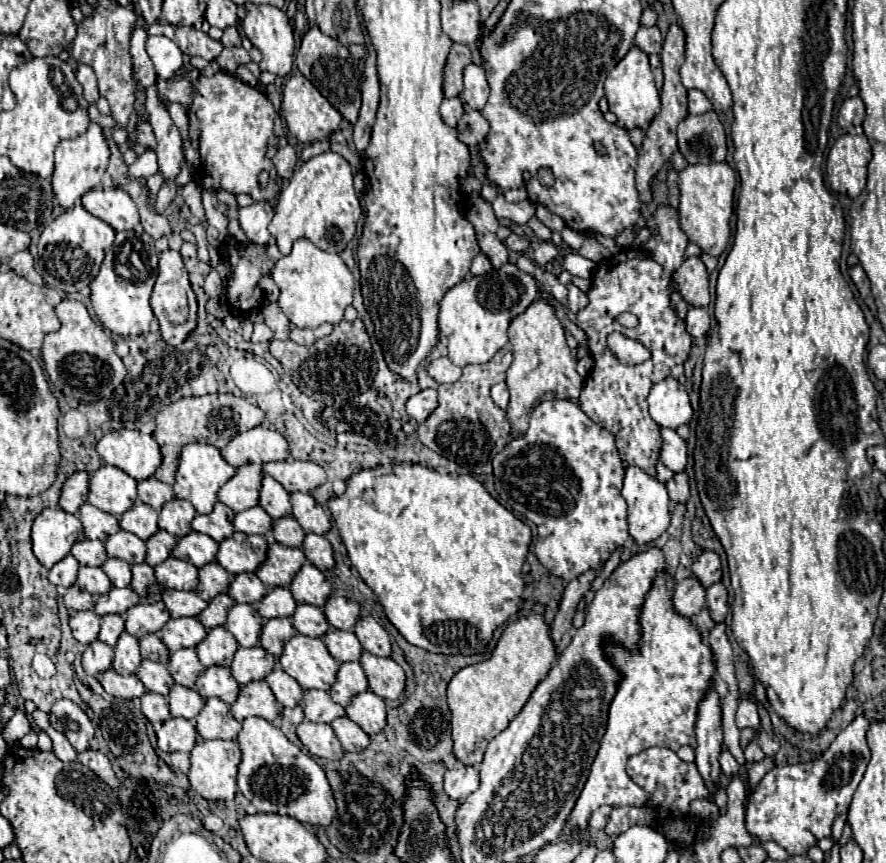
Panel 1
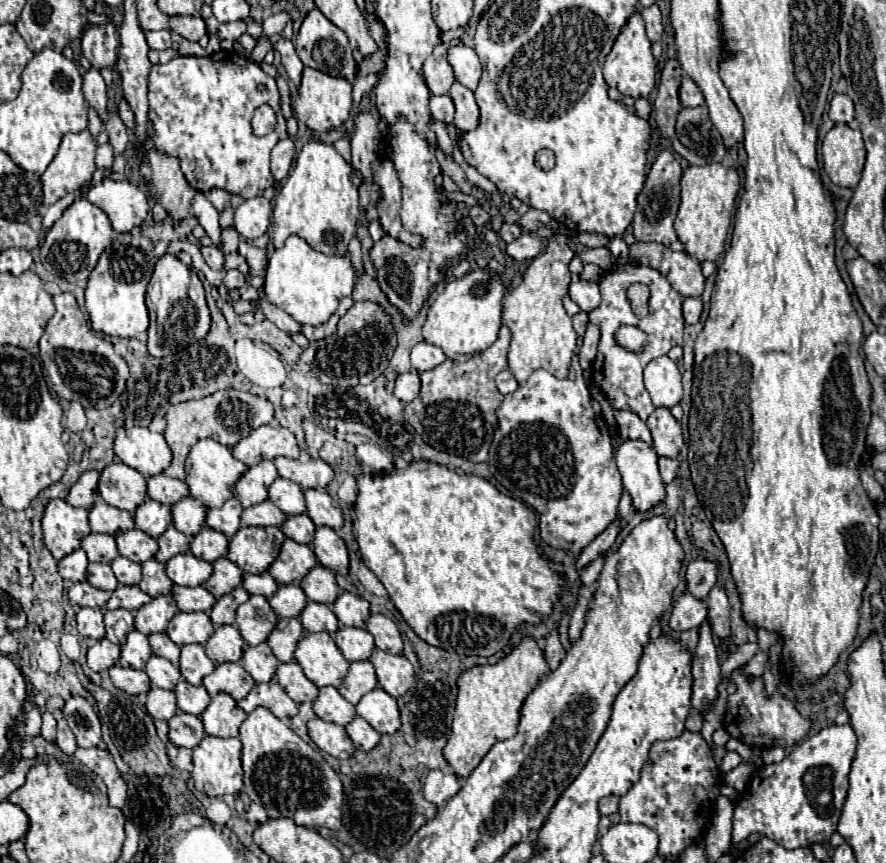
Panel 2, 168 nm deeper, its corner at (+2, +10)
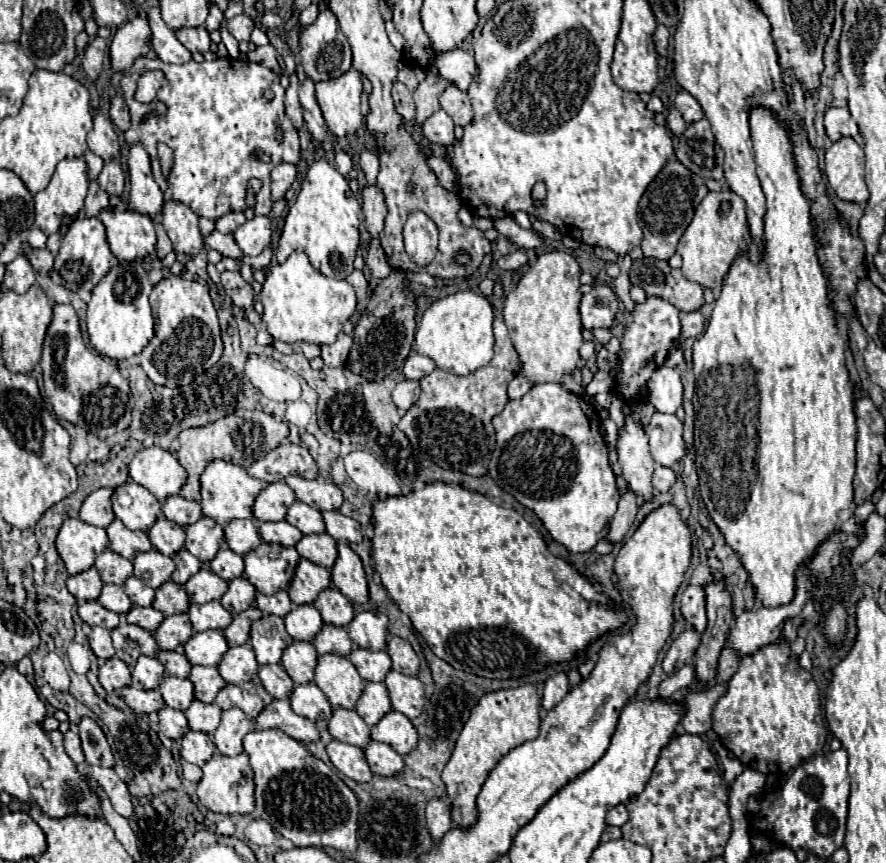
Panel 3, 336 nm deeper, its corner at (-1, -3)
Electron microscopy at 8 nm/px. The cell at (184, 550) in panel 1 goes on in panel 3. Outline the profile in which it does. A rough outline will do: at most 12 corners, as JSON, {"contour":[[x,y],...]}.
{"contour":[[230,547],[210,561],[218,577],[232,581],[244,575],[244,559]]}

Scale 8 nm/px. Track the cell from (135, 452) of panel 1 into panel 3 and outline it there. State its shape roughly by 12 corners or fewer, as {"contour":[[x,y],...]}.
{"contour":[[150,447],[130,463],[134,483],[160,503],[188,473],[170,451]]}

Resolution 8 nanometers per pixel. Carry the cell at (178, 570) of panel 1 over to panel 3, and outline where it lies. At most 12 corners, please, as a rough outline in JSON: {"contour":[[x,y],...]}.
{"contour":[[208,567],[188,579],[190,601],[208,603],[220,599],[228,581]]}

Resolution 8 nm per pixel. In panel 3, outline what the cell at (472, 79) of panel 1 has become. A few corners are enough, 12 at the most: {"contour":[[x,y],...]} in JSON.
{"contour":[[452,49],[436,57],[446,81],[462,91],[476,75],[474,55]]}

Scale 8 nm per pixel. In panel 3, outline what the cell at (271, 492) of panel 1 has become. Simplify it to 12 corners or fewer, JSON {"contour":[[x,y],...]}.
{"contour":[[296,501],[286,521],[304,535],[324,533],[322,513]]}

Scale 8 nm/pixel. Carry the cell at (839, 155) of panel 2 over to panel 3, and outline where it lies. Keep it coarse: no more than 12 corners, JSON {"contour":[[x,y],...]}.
{"contour":[[852,137],[826,151],[826,179],[842,201],[866,203],[864,151]]}

